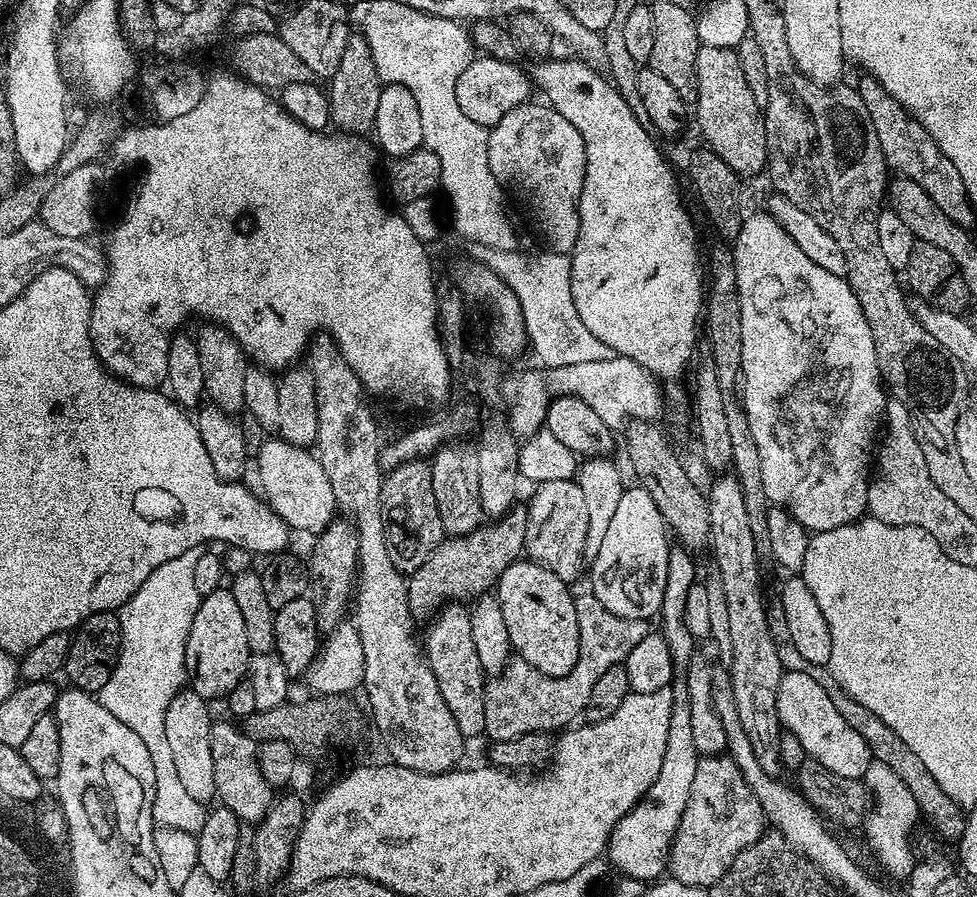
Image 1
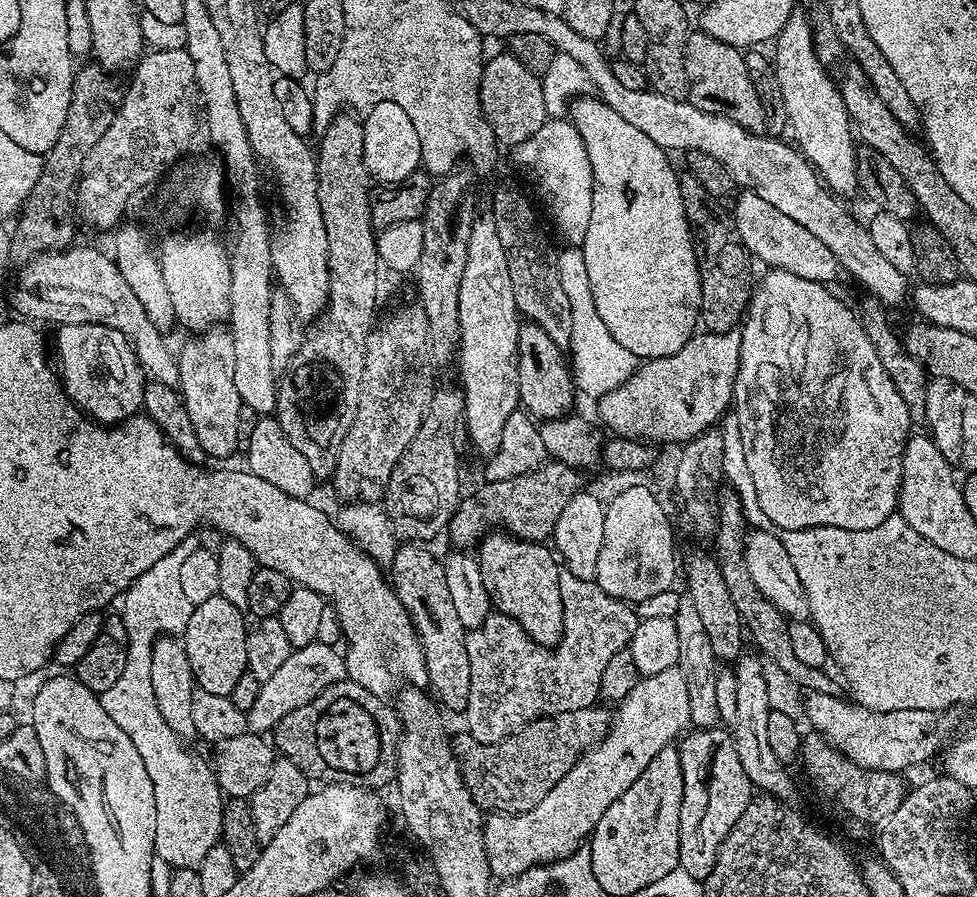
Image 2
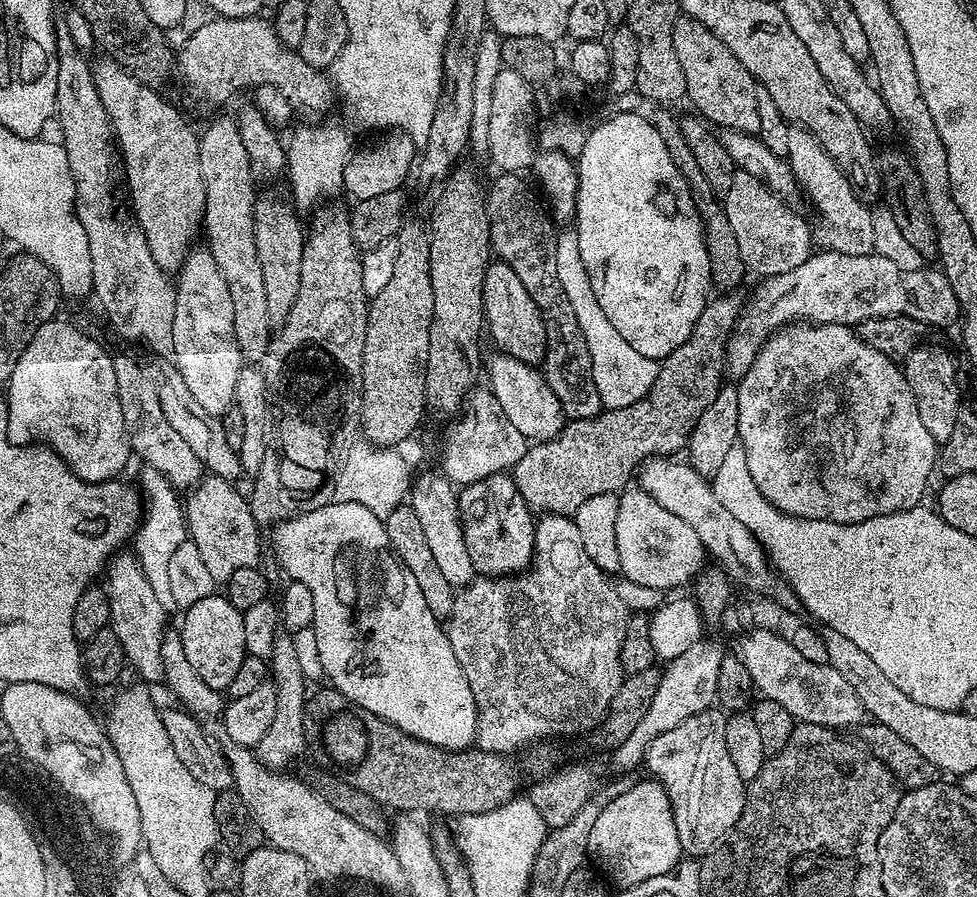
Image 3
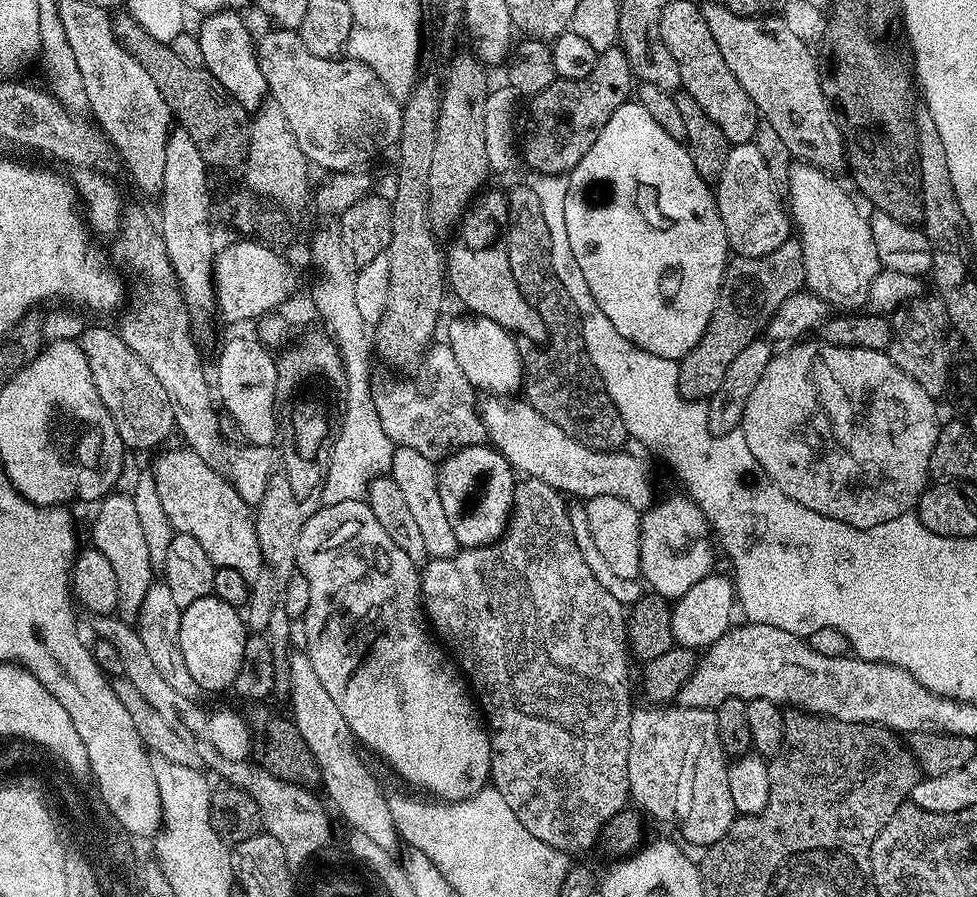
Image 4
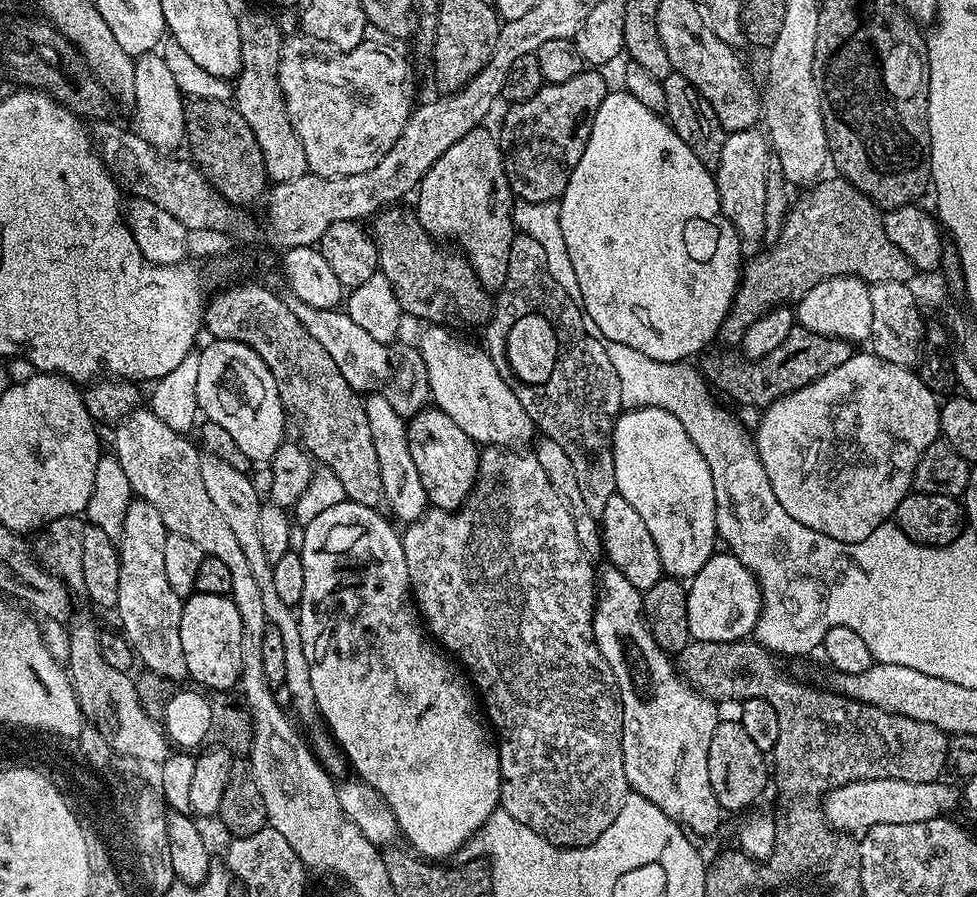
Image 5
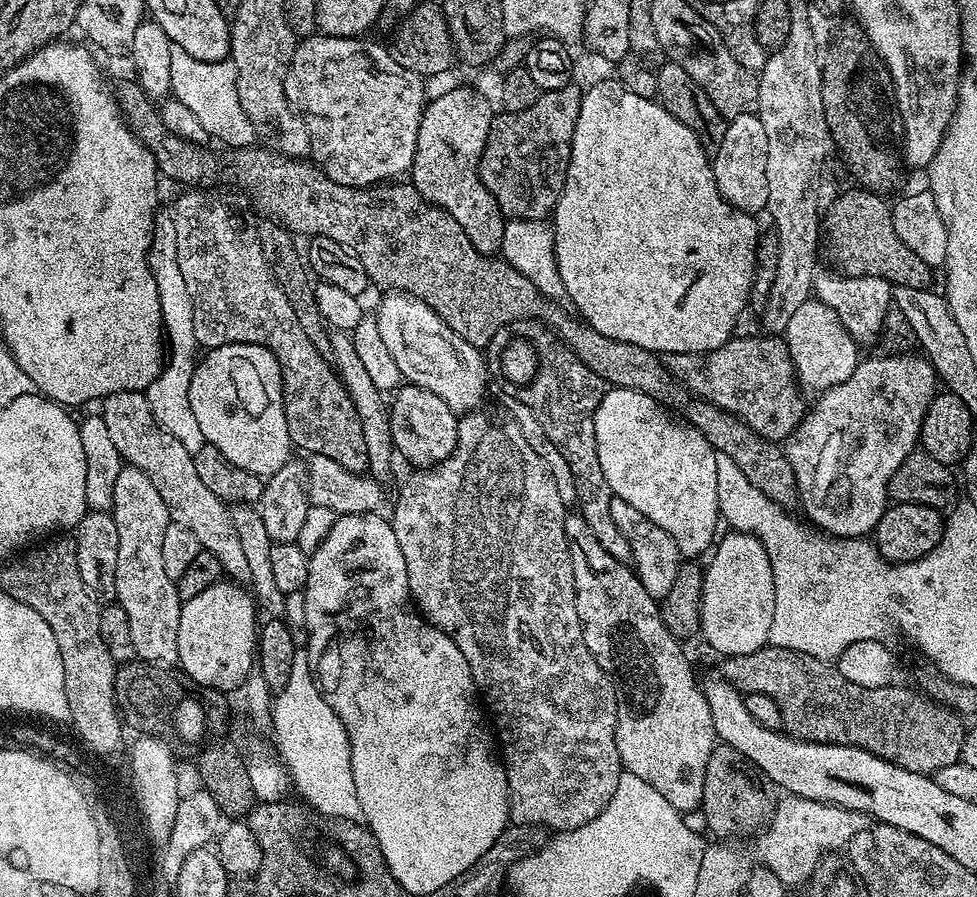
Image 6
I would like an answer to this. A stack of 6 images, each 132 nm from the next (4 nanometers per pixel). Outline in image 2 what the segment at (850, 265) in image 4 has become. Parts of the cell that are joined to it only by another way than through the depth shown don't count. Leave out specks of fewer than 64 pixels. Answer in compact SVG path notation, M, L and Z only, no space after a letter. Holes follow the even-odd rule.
M796 10L774 39L774 46L778 86L782 90L782 102L786 106L788 128L790 136L792 132L791 139L795 147L810 161L829 192L840 198L857 195L857 145L854 143L852 121L848 119L846 106L842 102L842 94L836 88L835 80L816 53L812 20Z

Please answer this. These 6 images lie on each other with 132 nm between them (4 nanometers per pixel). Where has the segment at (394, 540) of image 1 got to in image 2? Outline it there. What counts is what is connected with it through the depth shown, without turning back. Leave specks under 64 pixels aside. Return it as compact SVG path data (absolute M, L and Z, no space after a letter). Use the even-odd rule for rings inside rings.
M437 387L436 393L432 395L430 406L422 418L422 426L418 426L418 434L414 434L414 442L410 442L410 446L390 474L382 507L388 513L395 535L408 542L428 542L431 536L436 536L439 532L441 535L447 529L450 518L456 513L456 507L460 505L462 499L460 448L456 445L456 428L458 430L464 428L464 390L463 387L455 387Z

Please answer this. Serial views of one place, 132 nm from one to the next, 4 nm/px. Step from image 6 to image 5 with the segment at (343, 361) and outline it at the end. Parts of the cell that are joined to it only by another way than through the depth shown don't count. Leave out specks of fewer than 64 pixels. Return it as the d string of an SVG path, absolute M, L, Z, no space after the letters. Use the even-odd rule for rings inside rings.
M368 394L363 397L364 409L366 410L366 422L370 422L370 438L374 438L374 450L378 453L378 470L382 470L382 486L384 490L384 499L386 501L387 507L392 507L392 512L401 520L401 525L407 526L412 524L416 520L422 519L424 513L428 511L430 505L428 502L428 495L426 490L422 490L422 478L418 478L418 470L414 467L414 458L410 455L410 442L408 441L408 425L406 420L401 417L396 410L390 406L389 402L386 402L386 398L380 395Z

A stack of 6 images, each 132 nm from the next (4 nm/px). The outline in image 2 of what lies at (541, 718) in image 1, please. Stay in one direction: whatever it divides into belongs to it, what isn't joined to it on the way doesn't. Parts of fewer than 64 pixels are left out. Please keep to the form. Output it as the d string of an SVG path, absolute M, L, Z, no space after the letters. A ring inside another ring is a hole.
M567 570L560 573L560 589L564 607L564 637L555 648L547 648L532 640L530 634L520 628L517 620L498 611L493 611L486 622L482 622L482 626L471 629L465 635L466 652L470 654L470 698L466 709L466 730L478 738L478 742L489 744L505 740L522 726L543 716L593 707L600 695L602 673L610 663L610 658L631 644L634 630L641 622L631 603L606 594L606 590L598 587L595 580L583 580Z

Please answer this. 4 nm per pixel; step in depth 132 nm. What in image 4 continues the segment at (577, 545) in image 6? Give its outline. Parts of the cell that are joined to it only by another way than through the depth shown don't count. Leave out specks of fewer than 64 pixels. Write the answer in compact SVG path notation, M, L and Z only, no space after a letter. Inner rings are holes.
M637 707L630 722L628 781L630 796L650 815L673 824L683 839L716 844L730 830L738 813L730 798L729 761L718 738L716 713L710 708Z

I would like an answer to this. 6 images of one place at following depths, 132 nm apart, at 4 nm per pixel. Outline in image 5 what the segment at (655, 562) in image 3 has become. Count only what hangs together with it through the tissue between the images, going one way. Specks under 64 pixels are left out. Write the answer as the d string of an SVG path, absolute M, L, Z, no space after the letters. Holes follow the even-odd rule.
M630 408L621 411L620 415L616 417L616 425L612 428L612 453L614 454L616 491L619 496L626 498L626 502L630 502L630 506L634 506L634 510L638 510L638 514L642 514L642 522L646 522L646 530L650 530L650 538L654 538L654 546L658 546L658 558L662 562L665 573L681 582L696 576L698 570L702 570L702 566L706 566L706 562L717 551L718 535L715 524L714 483L710 467L706 464L701 451L694 446L694 442L686 434L686 426L682 426L682 422L678 422L678 418L674 418L674 414L670 414L665 408Z

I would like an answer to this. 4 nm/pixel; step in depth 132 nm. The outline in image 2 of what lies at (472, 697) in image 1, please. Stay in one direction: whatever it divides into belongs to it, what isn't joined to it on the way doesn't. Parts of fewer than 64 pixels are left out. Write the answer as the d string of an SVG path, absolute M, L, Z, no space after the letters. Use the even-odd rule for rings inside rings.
M401 543L390 567L390 583L406 606L416 633L420 635L428 684L435 699L441 705L444 703L450 711L463 713L470 698L470 654L466 652L466 630L462 626L462 618L458 618L450 586L446 586L443 563L438 556L436 560L435 554L423 543Z

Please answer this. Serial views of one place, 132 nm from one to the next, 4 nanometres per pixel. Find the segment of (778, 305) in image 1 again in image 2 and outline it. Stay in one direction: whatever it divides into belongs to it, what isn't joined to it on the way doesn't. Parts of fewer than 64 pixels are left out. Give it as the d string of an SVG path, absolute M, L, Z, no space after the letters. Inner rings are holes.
M773 268L765 273L765 276L761 280L759 277L758 283L753 287L752 299L748 301L748 311L742 321L740 377L736 380L734 397L734 412L736 408L737 414L740 415L738 440L744 446L746 470L756 491L756 507L759 515L764 515L769 520L767 523L781 533L818 526L834 526L842 530L874 530L874 526L882 526L886 518L893 516L900 503L902 460L904 447L913 431L913 414L898 386L894 386L890 374L886 374L886 366L882 366L882 358L878 358L870 338L866 338L861 317L857 313L855 316L831 292L831 287L814 282L810 278L800 278L798 274L790 274L790 270L781 268Z

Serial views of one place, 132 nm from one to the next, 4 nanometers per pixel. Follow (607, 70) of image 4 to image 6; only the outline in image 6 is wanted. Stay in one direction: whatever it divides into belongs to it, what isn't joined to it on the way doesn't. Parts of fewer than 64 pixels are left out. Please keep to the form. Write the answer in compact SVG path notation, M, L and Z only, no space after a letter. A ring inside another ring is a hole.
M569 82L566 86L562 86L558 90L550 90L549 92L541 92L540 97L534 102L534 106L530 106L521 112L497 111L493 115L490 122L490 134L486 134L486 146L484 153L480 159L480 177L486 186L486 190L492 192L492 196L498 202L498 210L508 220L542 220L547 221L553 215L556 204L560 200L560 195L564 189L566 182L566 174L568 173L568 163L570 162L570 154L572 153L572 143L574 142L574 126L578 126L578 110L582 110L582 92L575 83Z

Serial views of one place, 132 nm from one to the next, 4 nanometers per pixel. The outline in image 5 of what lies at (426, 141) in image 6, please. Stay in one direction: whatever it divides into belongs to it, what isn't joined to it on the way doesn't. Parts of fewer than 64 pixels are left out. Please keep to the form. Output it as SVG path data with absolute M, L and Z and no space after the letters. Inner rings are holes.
M481 126L470 130L458 142L454 142L454 146L450 146L450 150L446 150L446 154L442 154L442 158L438 158L434 166L430 166L430 170L426 170L414 196L416 199L414 211L418 222L429 234L451 242L467 256L474 274L478 274L484 288L500 290L507 280L509 269L510 248L514 235L512 222L514 197L512 183L504 173L504 153L500 151L500 141L493 133L491 136L486 129L487 127Z

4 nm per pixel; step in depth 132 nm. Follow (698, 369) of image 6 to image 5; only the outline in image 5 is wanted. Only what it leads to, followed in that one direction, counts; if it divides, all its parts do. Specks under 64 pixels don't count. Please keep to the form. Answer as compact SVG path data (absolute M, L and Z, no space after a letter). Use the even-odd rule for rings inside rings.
M799 326L793 327L792 332L786 334L786 339L775 350L770 350L770 354L757 360L750 360L736 350L724 351L728 352L709 351L703 357L704 379L717 393L725 392L730 399L757 410L763 410L778 398L812 384L822 378L822 374L830 374L834 366L842 366L842 362L854 354L853 345L849 341L839 340L836 336L814 334Z

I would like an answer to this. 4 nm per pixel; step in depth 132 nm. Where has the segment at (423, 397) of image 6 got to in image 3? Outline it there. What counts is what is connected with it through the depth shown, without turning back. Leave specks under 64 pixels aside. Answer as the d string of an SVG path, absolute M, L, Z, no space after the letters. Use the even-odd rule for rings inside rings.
M499 474L463 485L459 489L460 525L470 562L480 576L514 576L529 567L534 550L536 520L518 494L511 475Z

